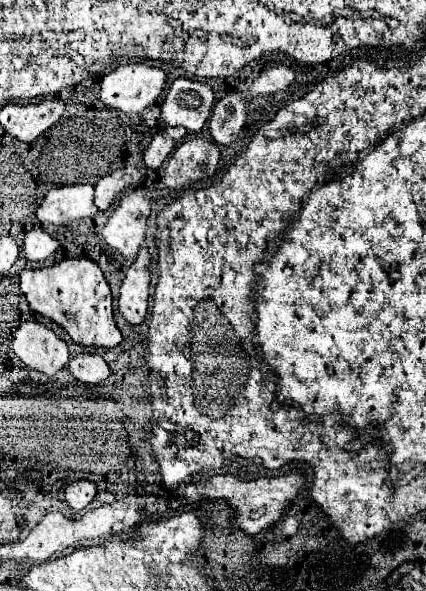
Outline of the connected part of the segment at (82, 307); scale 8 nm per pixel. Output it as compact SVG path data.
M66 259L44 269L24 269L20 271L20 289L26 295L32 311L66 329L74 343L112 349L122 341L114 321L110 285L100 267L90 259Z

